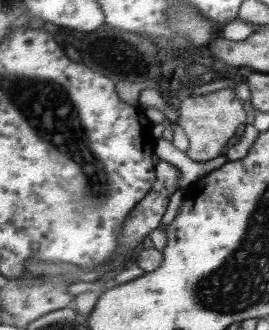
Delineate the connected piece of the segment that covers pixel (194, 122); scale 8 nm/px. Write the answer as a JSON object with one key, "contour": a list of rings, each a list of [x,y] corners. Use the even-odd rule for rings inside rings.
{"contour":[[[224,88],[194,98],[181,101],[178,110],[179,125],[189,136],[188,157],[194,161],[205,162],[220,156],[224,143],[238,131],[238,127],[246,121],[246,111],[242,101],[238,99],[232,88]]]}

